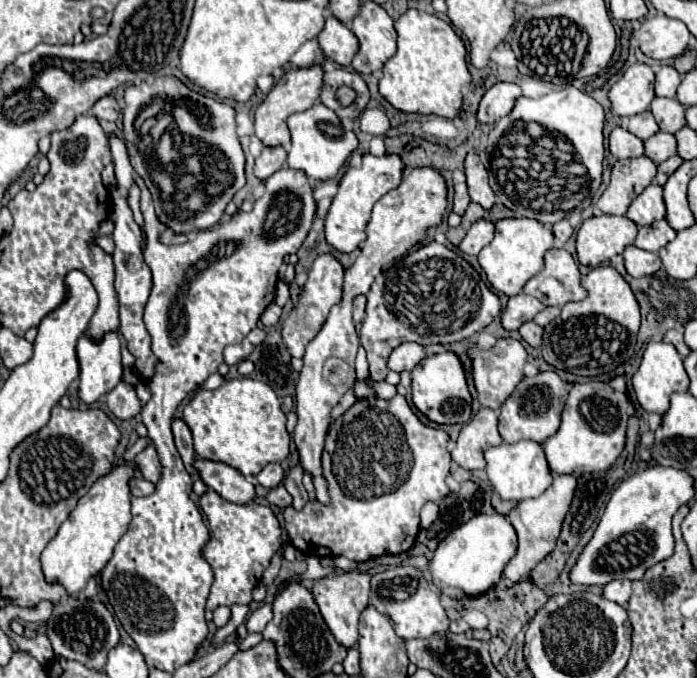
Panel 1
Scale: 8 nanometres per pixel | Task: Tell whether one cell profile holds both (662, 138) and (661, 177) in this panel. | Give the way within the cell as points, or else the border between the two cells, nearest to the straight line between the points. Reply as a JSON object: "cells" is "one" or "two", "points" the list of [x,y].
{"cells":"two","points":[[657,165],[664,162],[664,160],[670,159],[672,156],[677,155]]}

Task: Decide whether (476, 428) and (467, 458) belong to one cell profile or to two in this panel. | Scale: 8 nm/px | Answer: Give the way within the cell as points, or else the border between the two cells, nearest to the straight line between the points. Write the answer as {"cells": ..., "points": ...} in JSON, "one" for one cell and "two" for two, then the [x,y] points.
{"cells":"one","points":[[473,443]]}

